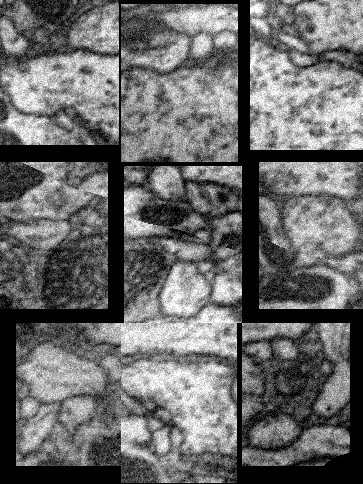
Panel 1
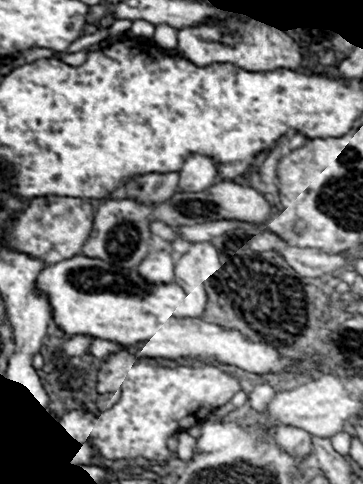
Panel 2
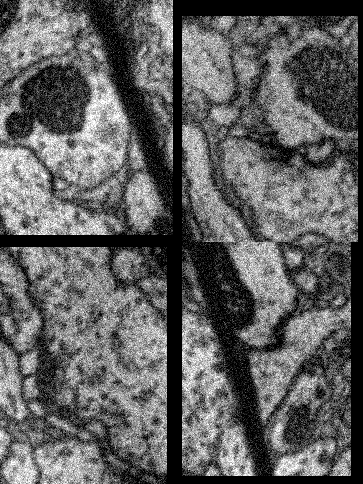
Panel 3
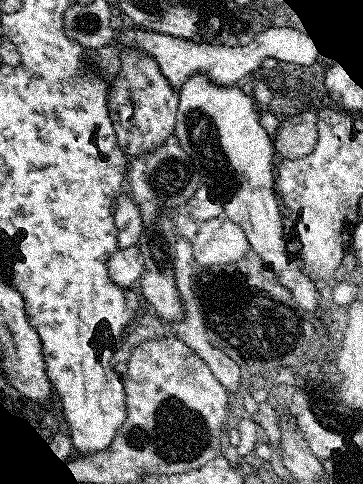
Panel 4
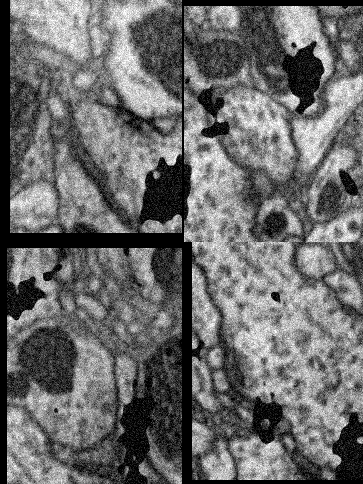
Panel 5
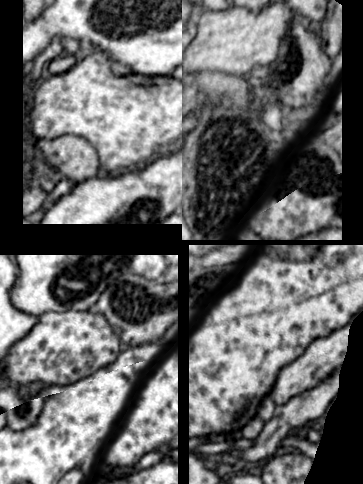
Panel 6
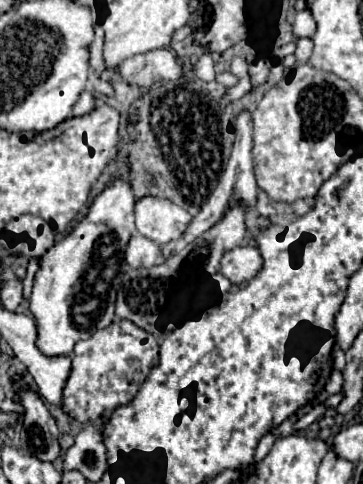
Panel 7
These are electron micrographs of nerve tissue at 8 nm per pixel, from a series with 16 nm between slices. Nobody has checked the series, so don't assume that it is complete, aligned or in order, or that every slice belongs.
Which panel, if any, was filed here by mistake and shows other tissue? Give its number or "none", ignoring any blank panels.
none

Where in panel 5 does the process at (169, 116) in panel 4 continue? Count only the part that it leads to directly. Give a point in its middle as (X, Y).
(254, 131)

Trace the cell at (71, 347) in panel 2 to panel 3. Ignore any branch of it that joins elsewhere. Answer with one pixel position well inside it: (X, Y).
(301, 277)

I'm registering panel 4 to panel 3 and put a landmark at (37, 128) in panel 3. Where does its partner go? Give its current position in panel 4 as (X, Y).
(146, 423)

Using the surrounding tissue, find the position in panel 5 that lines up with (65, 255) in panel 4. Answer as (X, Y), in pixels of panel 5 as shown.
(281, 313)

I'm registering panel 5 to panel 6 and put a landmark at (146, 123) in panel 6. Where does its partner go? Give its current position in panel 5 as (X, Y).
(121, 160)

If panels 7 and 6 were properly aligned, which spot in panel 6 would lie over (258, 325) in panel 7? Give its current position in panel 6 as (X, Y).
(209, 338)

